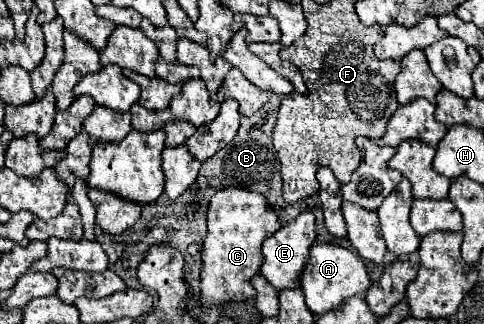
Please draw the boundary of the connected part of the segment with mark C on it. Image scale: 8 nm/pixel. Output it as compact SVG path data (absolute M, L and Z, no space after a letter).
M224 188L218 190L208 206L208 234L202 244L200 302L204 306L224 302L252 302L256 290L250 278L262 266L262 242L280 228L280 220L258 192Z

